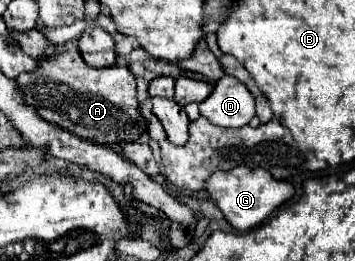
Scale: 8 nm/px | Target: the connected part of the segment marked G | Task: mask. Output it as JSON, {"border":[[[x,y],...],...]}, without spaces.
{"border":[[[236,167],[234,171],[218,171],[206,181],[206,189],[224,213],[226,221],[238,229],[248,231],[256,225],[260,225],[274,209],[278,209],[282,203],[286,203],[294,195],[294,187],[288,181],[276,181],[268,171],[262,169],[248,169],[248,167]]]}

